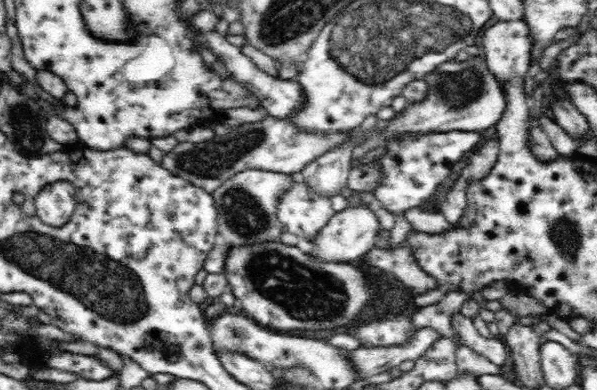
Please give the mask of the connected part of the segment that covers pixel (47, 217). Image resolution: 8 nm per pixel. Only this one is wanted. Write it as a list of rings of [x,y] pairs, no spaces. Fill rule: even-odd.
[[[67,180],[43,186],[34,199],[36,214],[49,227],[64,227],[69,223],[77,202],[73,184]]]

